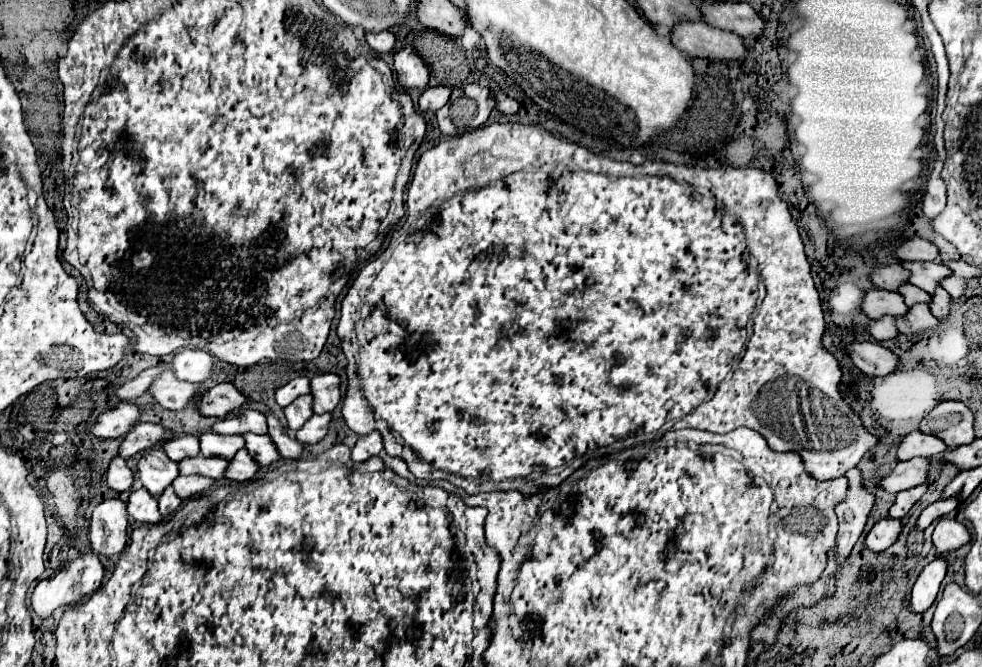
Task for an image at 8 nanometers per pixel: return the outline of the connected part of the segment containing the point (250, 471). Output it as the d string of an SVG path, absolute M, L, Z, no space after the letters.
M245 449L237 451L233 455L233 459L229 461L227 465L227 471L225 471L225 479L231 479L231 481L247 481L251 479L255 473L259 471L259 465L247 455Z

